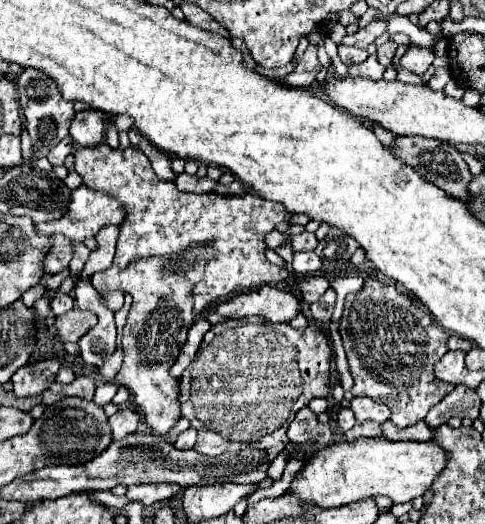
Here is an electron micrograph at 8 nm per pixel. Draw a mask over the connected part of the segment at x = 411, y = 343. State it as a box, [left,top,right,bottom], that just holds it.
[340,278,454,428]

